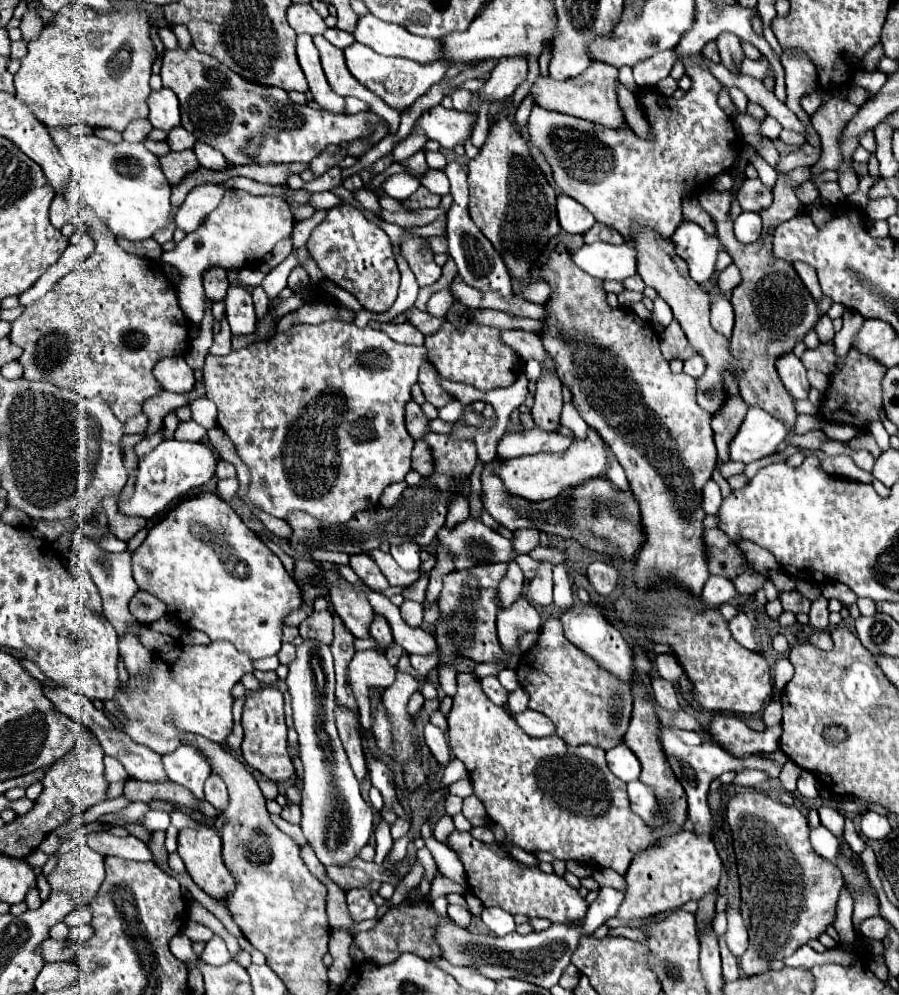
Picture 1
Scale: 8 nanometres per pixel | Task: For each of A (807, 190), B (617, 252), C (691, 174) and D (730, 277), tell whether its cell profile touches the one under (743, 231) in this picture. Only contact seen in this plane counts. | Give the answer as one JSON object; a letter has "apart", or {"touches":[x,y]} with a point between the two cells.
{"A":"apart","B":"apart","C":"apart","D":"apart"}

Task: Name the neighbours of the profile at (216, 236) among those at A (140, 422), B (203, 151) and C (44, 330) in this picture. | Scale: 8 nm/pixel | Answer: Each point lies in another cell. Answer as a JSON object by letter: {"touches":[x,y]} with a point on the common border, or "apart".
{"A":"apart","B":"apart","C":{"touches":[180,308]}}

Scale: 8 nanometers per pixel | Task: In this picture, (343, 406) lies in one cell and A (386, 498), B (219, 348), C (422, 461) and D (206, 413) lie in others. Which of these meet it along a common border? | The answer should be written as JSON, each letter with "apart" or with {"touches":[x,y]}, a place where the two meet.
{"A":{"touches":[386,487]},"B":{"touches":[220,355]},"C":{"touches":[410,455]},"D":{"touches":[216,408]}}

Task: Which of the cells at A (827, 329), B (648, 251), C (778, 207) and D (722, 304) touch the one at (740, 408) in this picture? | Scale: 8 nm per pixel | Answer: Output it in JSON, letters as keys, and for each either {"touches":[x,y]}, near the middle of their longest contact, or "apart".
{"A":"apart","B":{"touches":[728,392]},"C":{"touches":[741,396]},"D":"apart"}

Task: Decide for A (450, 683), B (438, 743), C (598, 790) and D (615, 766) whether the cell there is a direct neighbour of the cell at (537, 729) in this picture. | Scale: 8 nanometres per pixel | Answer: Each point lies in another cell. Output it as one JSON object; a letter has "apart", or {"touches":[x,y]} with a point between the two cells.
{"A":"apart","B":"apart","C":{"touches":[527,733]},"D":"apart"}

